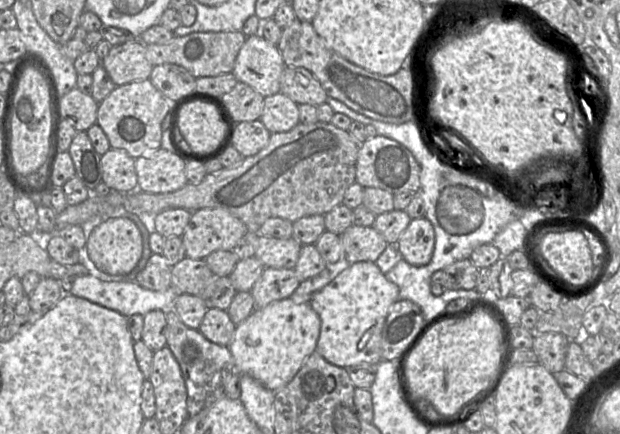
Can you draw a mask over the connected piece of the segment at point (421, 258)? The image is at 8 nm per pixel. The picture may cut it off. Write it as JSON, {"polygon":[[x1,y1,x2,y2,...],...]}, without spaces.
{"polygon":[[427,218,411,219,400,235,396,248,406,262,413,266,427,265,433,255,435,235]]}

